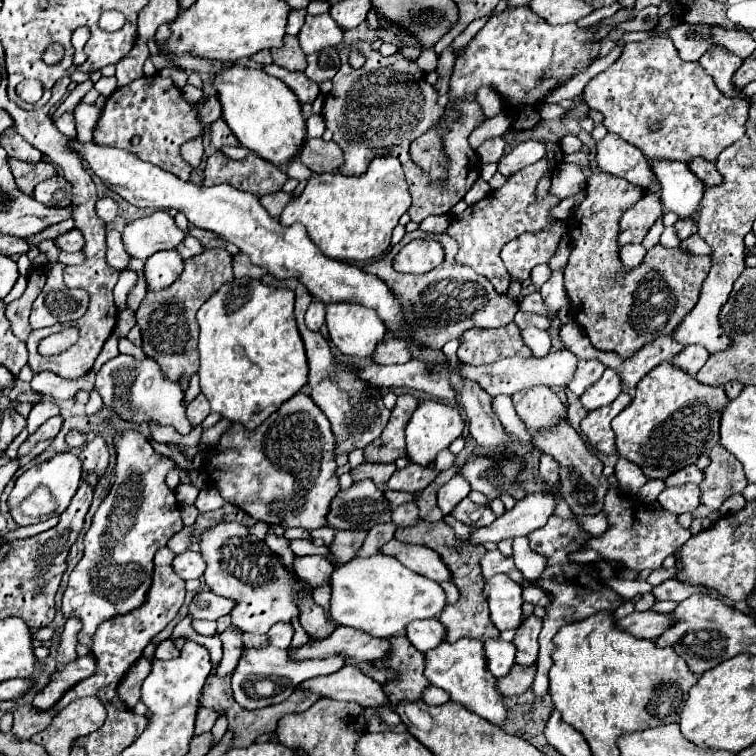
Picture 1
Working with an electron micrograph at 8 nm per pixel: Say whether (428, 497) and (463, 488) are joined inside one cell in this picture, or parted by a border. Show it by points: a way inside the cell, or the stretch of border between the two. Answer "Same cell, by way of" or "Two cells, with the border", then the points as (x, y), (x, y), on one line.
Two cells, with the border (444, 516), (441, 508), (438, 506), (437, 493), (447, 481), (450, 481), (458, 474)

